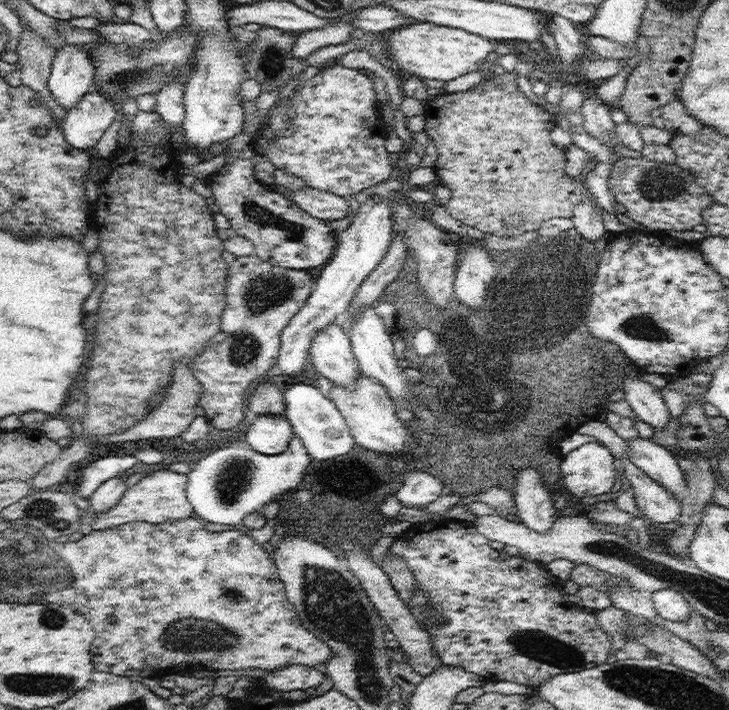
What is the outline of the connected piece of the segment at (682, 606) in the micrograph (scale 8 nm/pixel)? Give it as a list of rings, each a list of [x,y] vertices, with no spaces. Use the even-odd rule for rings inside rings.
[[[667,588],[649,594],[658,618],[672,620],[672,622],[685,621],[692,610],[689,602],[677,590]]]

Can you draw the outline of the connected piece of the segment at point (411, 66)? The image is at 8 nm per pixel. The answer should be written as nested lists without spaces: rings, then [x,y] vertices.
[[[422,21],[395,29],[388,40],[392,62],[400,70],[402,77],[415,75],[422,80],[430,78],[443,80],[446,83],[462,74],[476,71],[477,66],[484,62],[487,54],[496,46],[489,39],[459,28]]]

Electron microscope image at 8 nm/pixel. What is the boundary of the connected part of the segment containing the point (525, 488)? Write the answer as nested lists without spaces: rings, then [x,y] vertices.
[[[534,468],[521,470],[516,478],[516,492],[512,496],[514,514],[528,528],[546,532],[554,526],[559,517],[559,504],[552,501],[552,496],[543,481],[540,472]]]

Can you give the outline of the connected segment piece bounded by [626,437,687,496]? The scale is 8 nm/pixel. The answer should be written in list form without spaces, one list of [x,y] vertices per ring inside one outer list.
[[[638,437],[626,442],[629,444],[629,459],[638,468],[676,496],[685,493],[686,473],[672,455],[672,449],[656,444],[650,438]]]

